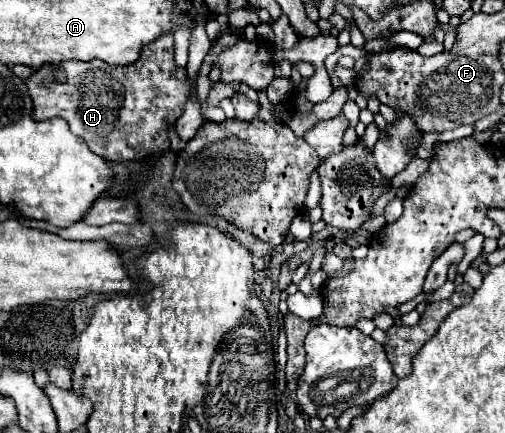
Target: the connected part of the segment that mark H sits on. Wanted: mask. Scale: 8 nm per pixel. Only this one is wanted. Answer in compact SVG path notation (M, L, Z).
M171 32L161 34L155 42L143 46L141 58L135 64L111 66L103 60L59 62L53 68L53 78L65 80L65 84L61 84L57 92L49 88L49 100L37 100L37 108L41 108L41 112L53 112L53 116L67 120L71 132L81 136L93 154L111 162L135 160L153 152L169 150L167 130L165 130L165 140L163 140L163 124L167 128L167 124L175 122L183 114L185 102L189 98L189 84L187 84L185 68L179 68L173 60L173 34Z

